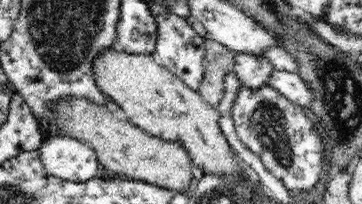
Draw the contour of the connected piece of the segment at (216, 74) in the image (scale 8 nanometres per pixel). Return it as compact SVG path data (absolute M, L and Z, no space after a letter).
M207 37L204 39L204 49L206 50L204 59L206 73L198 92L205 102L217 107L225 93L225 87L223 86L225 73L233 71L235 55L239 53L235 53L225 45Z

